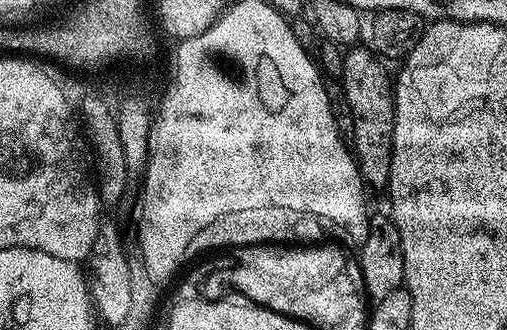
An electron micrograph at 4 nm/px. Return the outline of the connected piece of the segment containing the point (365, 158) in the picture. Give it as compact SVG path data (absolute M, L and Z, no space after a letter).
M355 47L342 57L342 79L340 87L346 97L344 103L349 108L349 114L354 125L349 135L352 140L352 151L358 161L358 174L363 185L370 188L385 189L390 183L392 170L392 142L394 141L394 90L392 76L386 73L387 65L373 51Z

